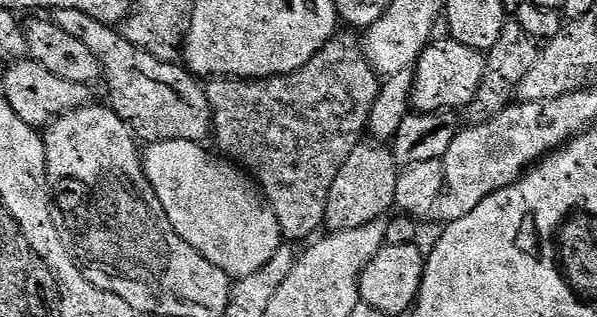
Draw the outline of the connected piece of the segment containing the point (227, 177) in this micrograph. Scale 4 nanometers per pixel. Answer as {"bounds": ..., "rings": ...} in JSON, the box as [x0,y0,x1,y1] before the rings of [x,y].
{"bounds":[142,141,282,281],"rings":[[[194,141],[149,143],[142,152],[144,173],[154,194],[158,194],[158,202],[162,202],[162,210],[166,210],[166,218],[173,230],[190,242],[190,246],[194,246],[194,250],[198,250],[198,254],[205,256],[215,268],[221,268],[233,281],[242,280],[262,270],[280,249],[282,237],[278,218],[272,203],[261,192],[260,185],[247,172],[233,161],[221,158],[215,151],[207,152],[204,148],[203,143]]]}

